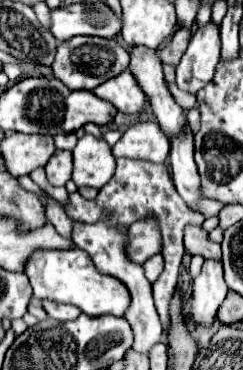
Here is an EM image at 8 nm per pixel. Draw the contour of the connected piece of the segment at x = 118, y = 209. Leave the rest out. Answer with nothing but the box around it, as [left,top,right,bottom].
[60,158,204,344]

